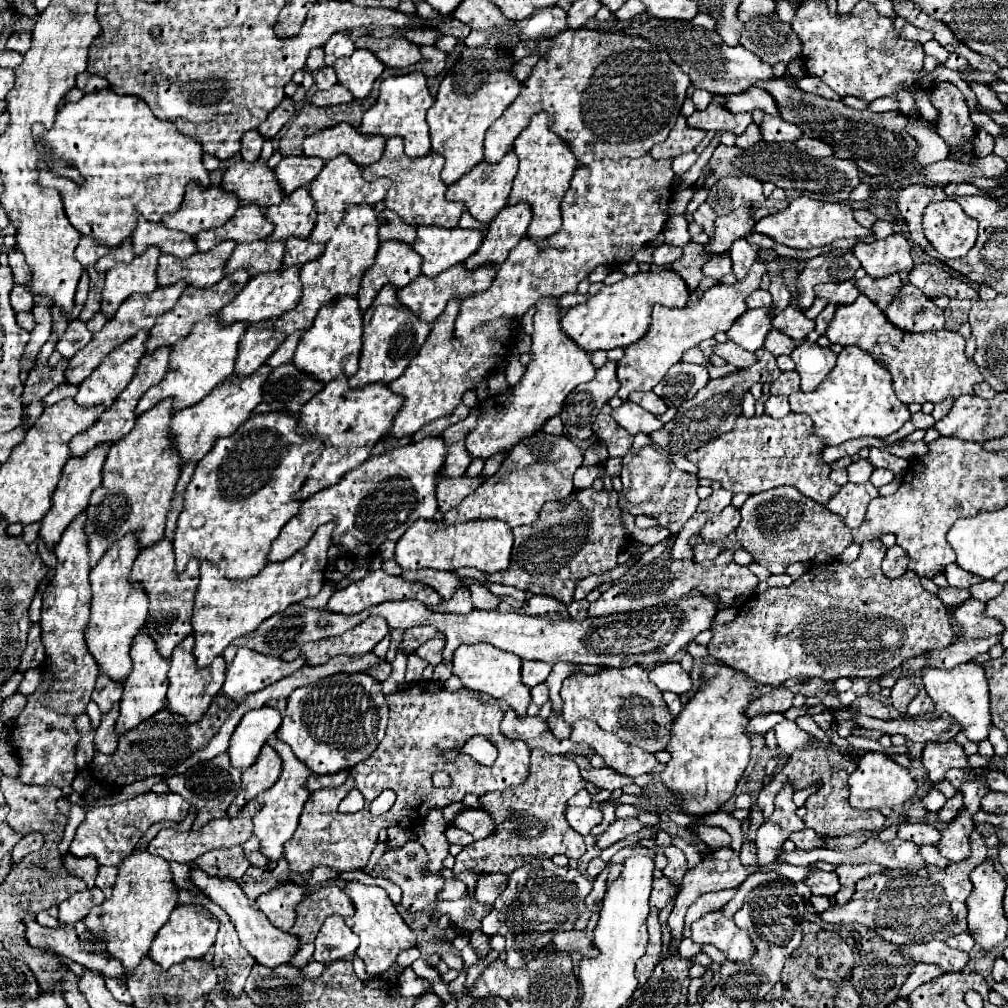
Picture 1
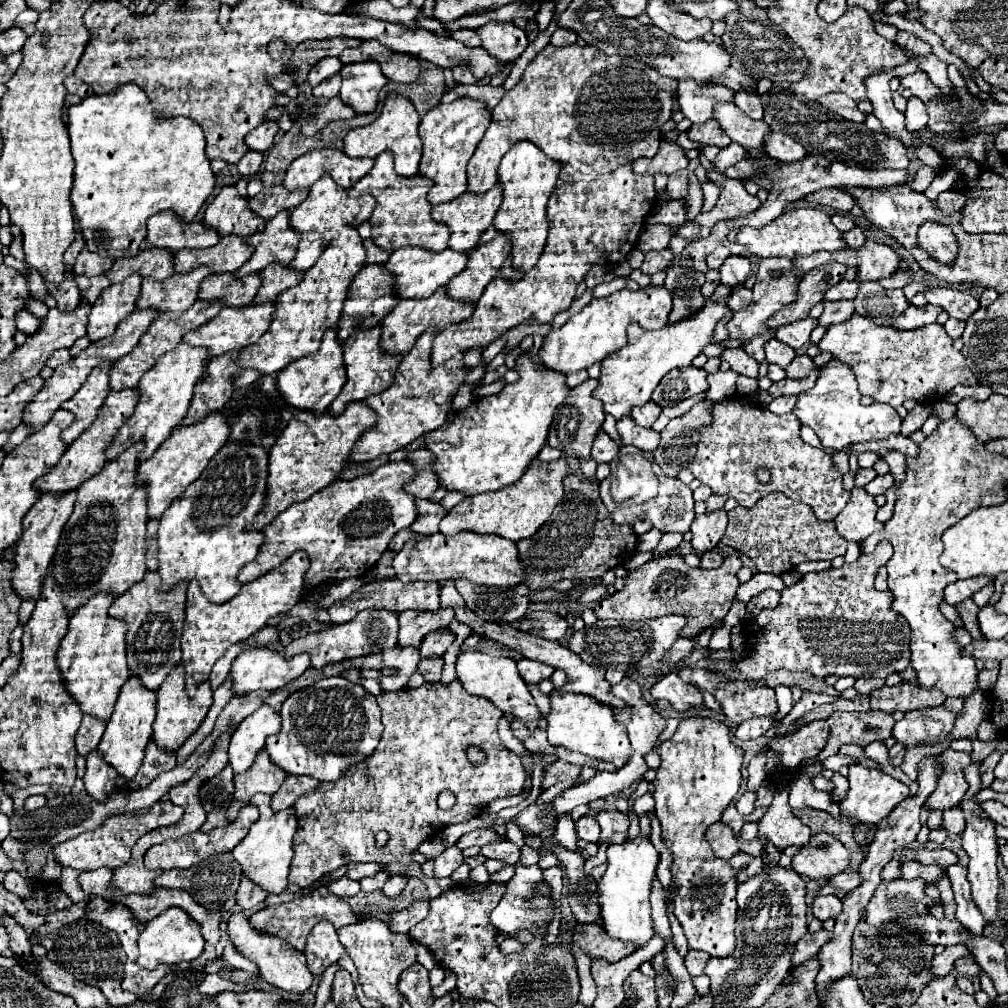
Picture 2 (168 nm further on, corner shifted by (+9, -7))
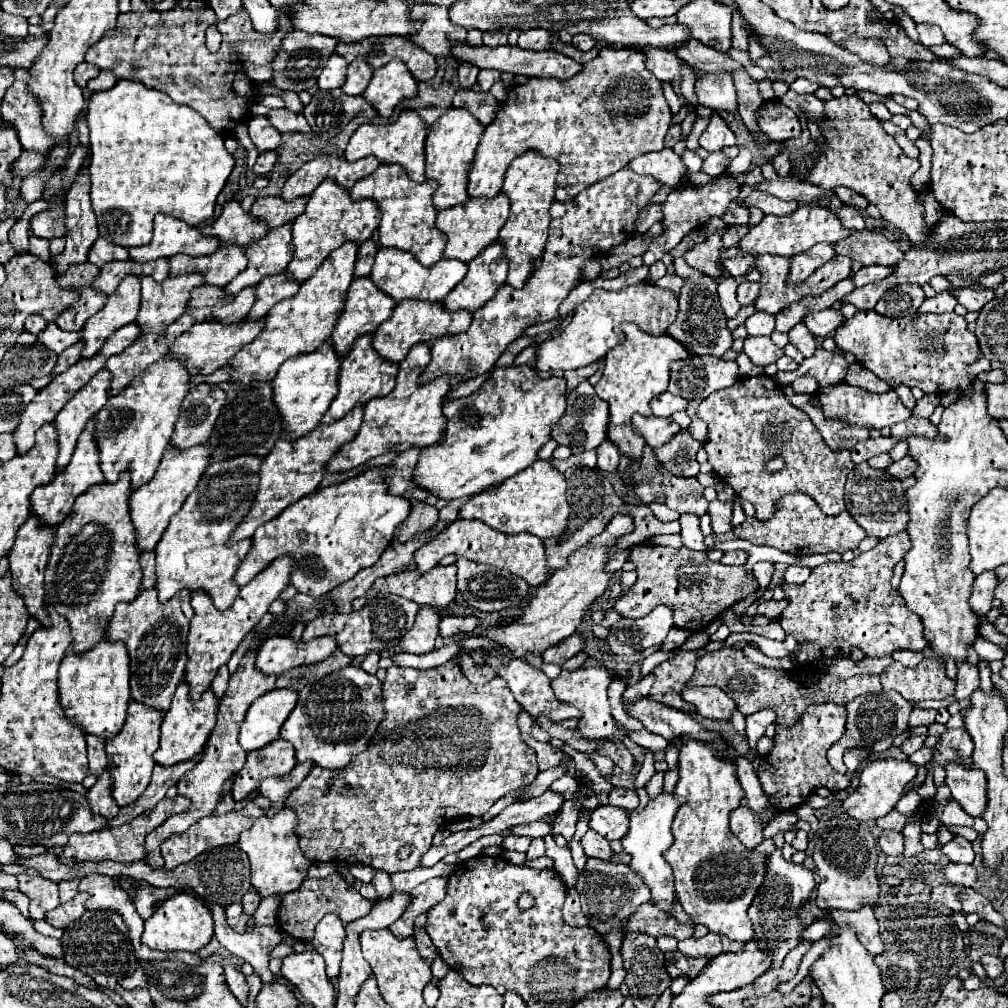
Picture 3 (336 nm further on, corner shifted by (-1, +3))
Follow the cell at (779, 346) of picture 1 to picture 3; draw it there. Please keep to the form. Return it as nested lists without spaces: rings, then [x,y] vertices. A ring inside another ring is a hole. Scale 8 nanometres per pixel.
[[[796,324],[790,332],[788,332],[788,340],[792,346],[796,346],[806,358],[812,356],[816,352],[816,340],[812,338],[812,334],[808,332],[808,328],[804,324]]]

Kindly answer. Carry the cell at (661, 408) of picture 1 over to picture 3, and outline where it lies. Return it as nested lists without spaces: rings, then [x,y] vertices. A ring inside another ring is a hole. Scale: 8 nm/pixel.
[[[662,392],[660,396],[656,396],[650,402],[650,408],[652,408],[654,416],[672,416],[674,412],[684,410],[686,406],[688,406],[688,400],[684,400],[680,396],[674,396],[670,392]]]

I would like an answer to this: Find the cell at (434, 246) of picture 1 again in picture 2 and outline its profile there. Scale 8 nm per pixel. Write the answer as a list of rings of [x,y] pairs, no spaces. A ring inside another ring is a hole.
[[[402,248],[390,254],[390,258],[384,262],[384,268],[394,276],[394,294],[398,298],[428,298],[432,296],[438,288],[446,286],[456,274],[460,274],[466,266],[468,258],[458,254],[458,252],[450,252],[450,248],[446,248],[444,252],[438,252],[434,256],[430,256],[430,252],[422,252],[420,248]]]

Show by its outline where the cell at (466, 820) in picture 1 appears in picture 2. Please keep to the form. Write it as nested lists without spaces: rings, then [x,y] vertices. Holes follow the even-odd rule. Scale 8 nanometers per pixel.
[[[504,840],[504,842],[482,846],[482,856],[502,860],[504,864],[516,864],[520,860],[520,848],[514,846],[510,840]]]

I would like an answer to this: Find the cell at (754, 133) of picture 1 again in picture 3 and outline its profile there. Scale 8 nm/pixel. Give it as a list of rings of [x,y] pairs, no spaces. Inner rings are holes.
[[[718,150],[718,152],[712,152],[712,154],[704,160],[702,172],[710,174],[710,176],[720,176],[720,174],[724,174],[728,162],[730,162],[730,158],[728,158],[724,152],[720,152],[720,150]]]

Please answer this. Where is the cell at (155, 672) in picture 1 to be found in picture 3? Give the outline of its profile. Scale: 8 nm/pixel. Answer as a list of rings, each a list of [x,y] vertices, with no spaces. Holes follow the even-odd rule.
[[[132,700],[128,706],[128,716],[126,716],[122,730],[106,742],[106,754],[110,760],[108,768],[110,768],[110,774],[114,780],[112,796],[118,806],[132,804],[146,790],[150,776],[152,776],[152,768],[154,768],[154,750],[158,748],[160,724],[162,724],[160,710],[156,710],[154,706],[144,706],[142,702]]]

